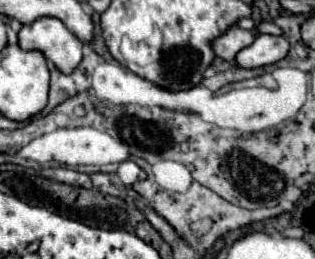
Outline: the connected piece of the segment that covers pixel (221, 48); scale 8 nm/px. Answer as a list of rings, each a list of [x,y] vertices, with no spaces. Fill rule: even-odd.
[[[231,25],[223,35],[219,35],[219,37],[213,39],[211,47],[213,47],[213,51],[215,51],[217,57],[233,63],[237,51],[241,51],[243,47],[247,47],[249,43],[253,43],[253,39],[255,39],[253,31],[245,31],[245,29],[237,27],[237,25]]]

